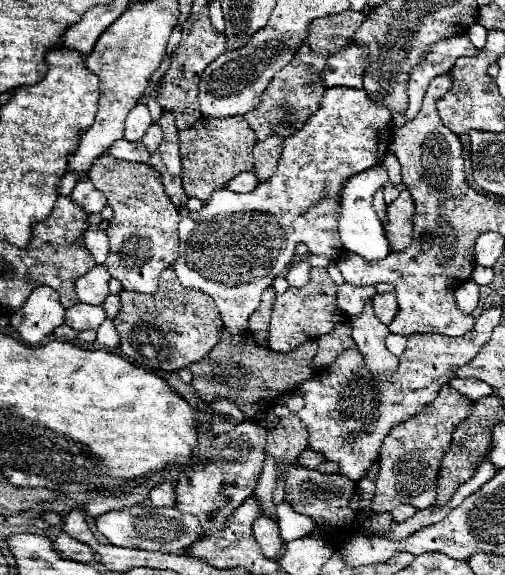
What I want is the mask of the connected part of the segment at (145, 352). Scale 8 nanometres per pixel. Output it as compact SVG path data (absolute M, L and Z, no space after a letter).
M170 267L160 273L158 291L154 295L140 295L140 293L122 291L120 299L122 299L122 309L114 319L114 327L120 335L122 355L136 367L142 367L148 371L158 371L158 369L160 371L178 371L182 367L188 367L190 363L204 359L204 355L208 355L208 351L220 339L222 323L220 323L220 315L218 315L212 299L198 289L182 287L176 273Z

